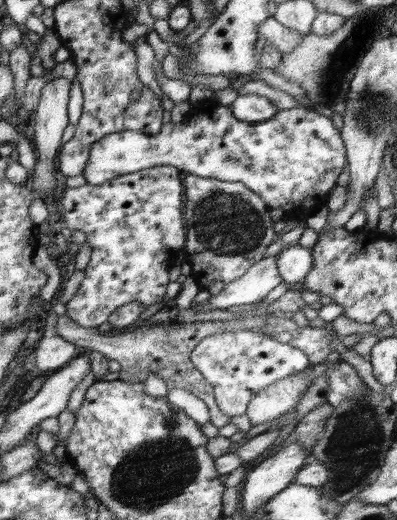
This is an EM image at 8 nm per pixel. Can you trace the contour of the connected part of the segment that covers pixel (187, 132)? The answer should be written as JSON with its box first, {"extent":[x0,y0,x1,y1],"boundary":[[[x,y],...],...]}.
{"extent":[83,105,350,222],"boundary":[[[219,105],[211,111],[192,114],[185,111],[181,122],[175,124],[169,120],[157,136],[123,131],[97,140],[92,145],[83,176],[87,184],[100,186],[122,175],[161,166],[179,168],[182,172],[200,178],[241,183],[261,196],[268,207],[283,209],[287,218],[295,218],[297,222],[306,222],[309,216],[313,216],[328,204],[329,195],[341,184],[341,176],[345,176],[345,168],[350,168],[348,146],[341,136],[341,128],[334,126],[331,118],[317,113],[314,109],[305,107],[281,109],[273,118],[255,124],[237,118],[231,106]]]}

